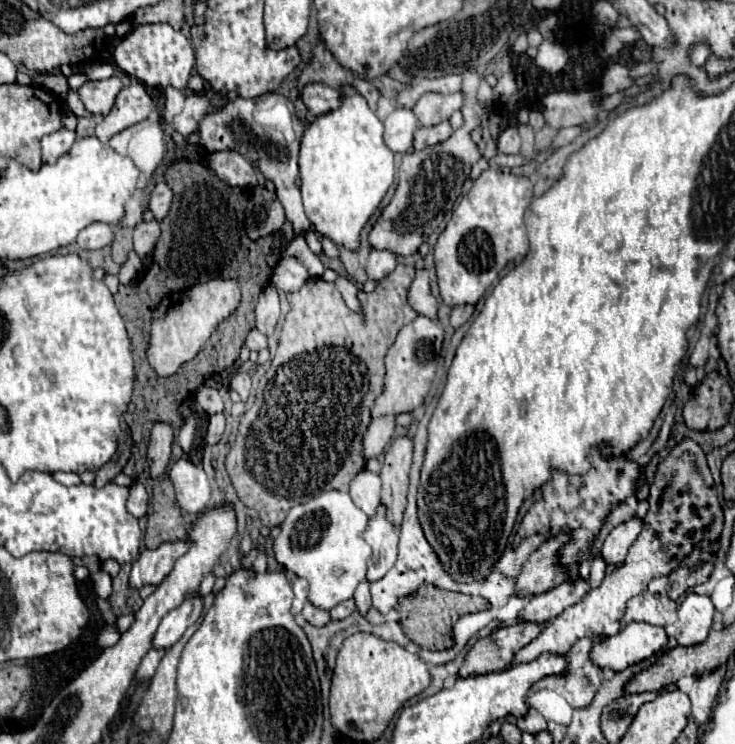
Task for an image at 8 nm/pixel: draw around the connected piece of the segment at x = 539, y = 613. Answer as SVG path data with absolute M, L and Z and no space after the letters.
M578 579L576 583L562 583L542 595L536 595L520 613L518 619L524 623L546 623L558 617L564 609L576 605L586 593L590 585L586 579Z

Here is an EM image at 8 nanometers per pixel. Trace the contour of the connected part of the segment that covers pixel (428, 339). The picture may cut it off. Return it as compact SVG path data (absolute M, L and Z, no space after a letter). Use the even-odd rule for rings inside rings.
M418 315L412 323L404 325L392 343L388 355L386 355L386 377L384 377L384 389L374 401L372 407L372 419L382 415L396 415L404 411L414 411L422 405L424 397L430 391L434 373L436 373L436 359L442 349L442 325L434 319L428 319L424 315Z

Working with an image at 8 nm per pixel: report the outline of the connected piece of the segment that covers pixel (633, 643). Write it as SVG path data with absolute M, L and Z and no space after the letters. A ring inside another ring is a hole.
M628 623L616 635L602 637L590 649L590 659L598 667L622 671L632 663L654 655L666 647L666 631L648 623Z

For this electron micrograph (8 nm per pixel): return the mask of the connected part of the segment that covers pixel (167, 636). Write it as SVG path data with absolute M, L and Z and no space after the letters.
M194 595L188 597L180 607L172 609L158 625L154 637L152 637L152 647L154 649L170 649L182 635L184 631L198 621L202 613L202 597Z

